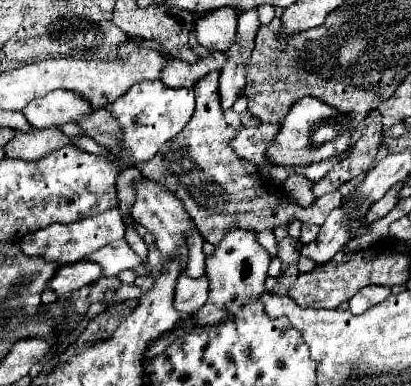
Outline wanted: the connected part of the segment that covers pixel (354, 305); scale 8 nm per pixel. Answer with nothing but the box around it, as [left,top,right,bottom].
[350,286,390,314]

